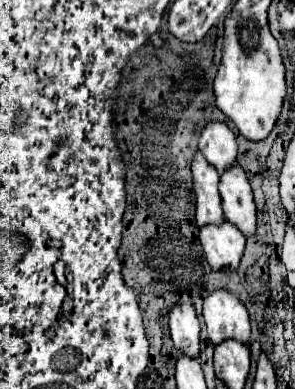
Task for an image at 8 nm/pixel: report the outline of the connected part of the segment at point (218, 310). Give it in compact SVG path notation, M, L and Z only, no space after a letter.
M223 289L213 291L203 303L203 319L213 345L227 339L239 339L245 345L251 343L249 313L235 295Z

